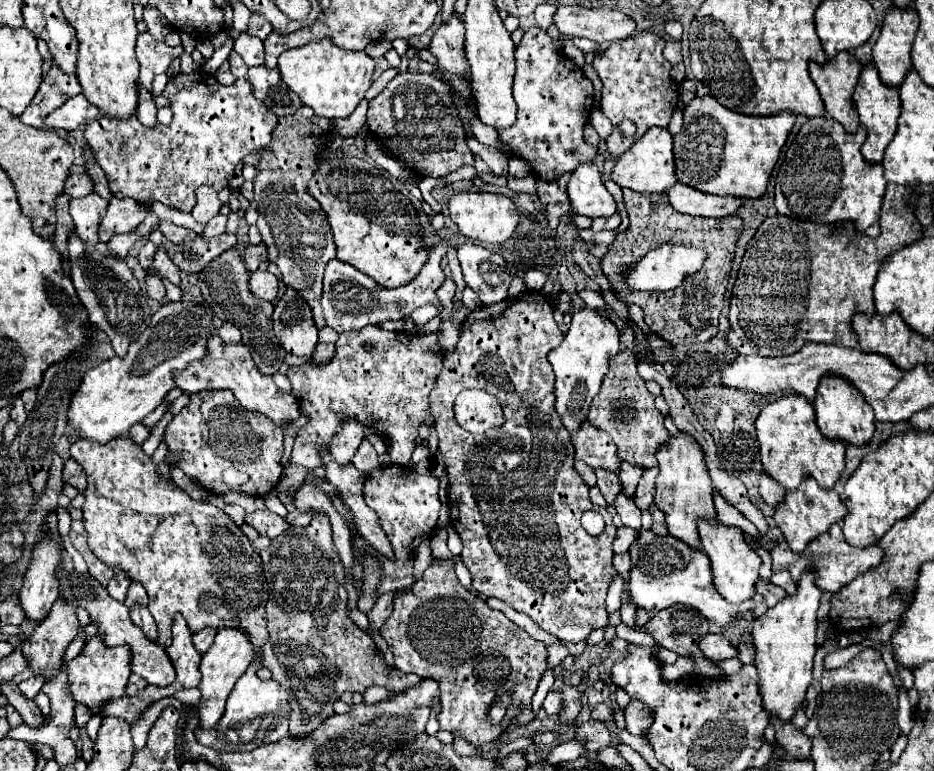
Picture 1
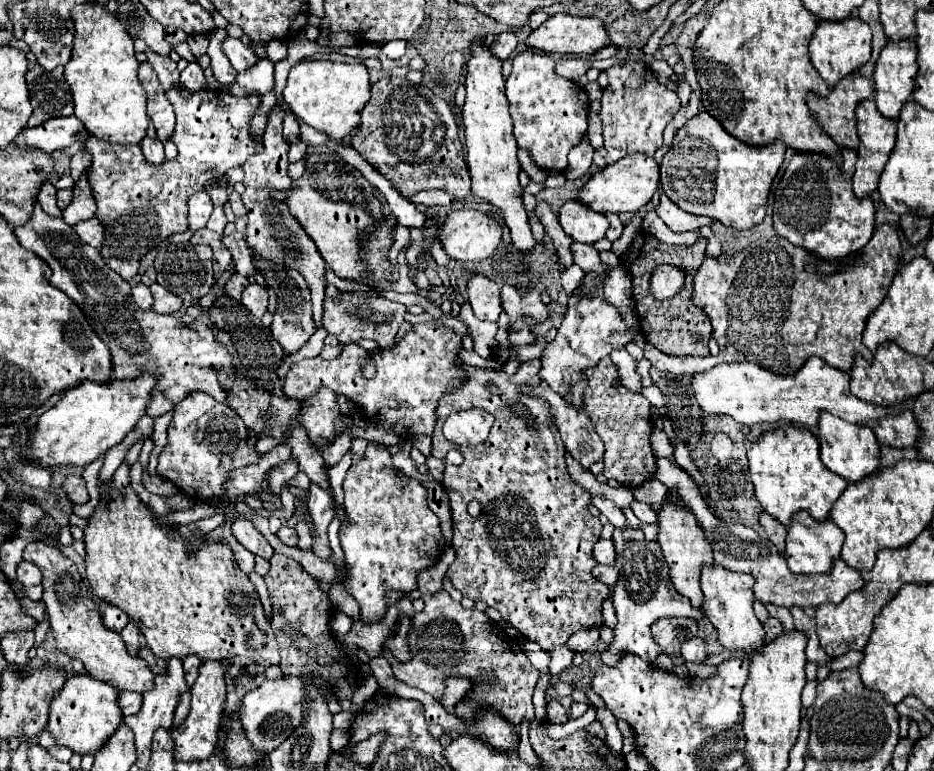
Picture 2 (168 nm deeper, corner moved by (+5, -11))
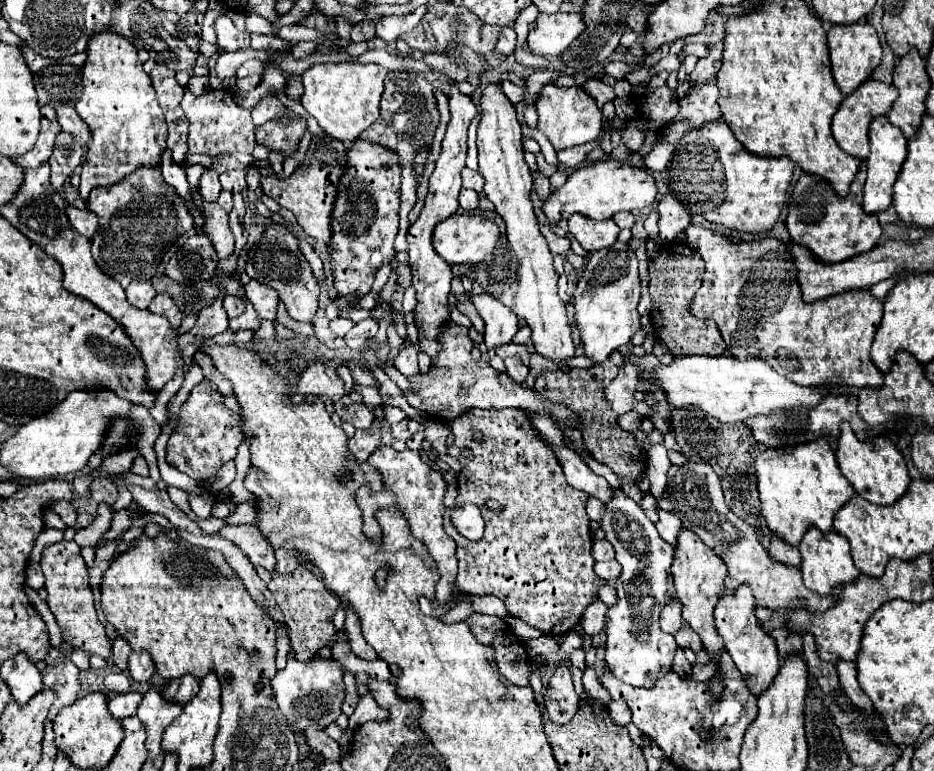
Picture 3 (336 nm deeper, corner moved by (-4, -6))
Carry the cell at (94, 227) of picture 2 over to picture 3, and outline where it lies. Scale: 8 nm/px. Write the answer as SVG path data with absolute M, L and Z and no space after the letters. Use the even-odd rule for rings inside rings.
M67 206L67 216L69 216L69 222L73 224L73 228L79 234L83 234L87 238L91 238L95 234L99 218L95 218L95 214L91 214L91 210L87 210L87 208L79 210L79 208L73 208L73 206Z

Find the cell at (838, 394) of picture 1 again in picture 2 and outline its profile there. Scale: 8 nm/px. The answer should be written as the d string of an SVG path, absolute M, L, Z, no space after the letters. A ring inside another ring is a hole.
M830 413L820 415L818 427L820 427L820 435L818 435L820 459L830 471L844 477L846 481L856 483L856 481L862 481L862 479L874 475L880 469L880 445L878 445L876 435L870 427L846 423Z

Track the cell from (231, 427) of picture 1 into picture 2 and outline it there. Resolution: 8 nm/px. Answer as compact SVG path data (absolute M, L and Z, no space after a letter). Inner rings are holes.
M192 391L174 407L172 415L172 423L168 425L168 443L158 457L156 471L194 501L220 497L230 471L262 459L256 455L254 447L246 443L246 425L236 411L202 391Z

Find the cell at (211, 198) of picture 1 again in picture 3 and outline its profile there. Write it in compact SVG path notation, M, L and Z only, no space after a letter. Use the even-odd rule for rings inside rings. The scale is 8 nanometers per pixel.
M205 170L205 174L201 176L199 190L201 190L203 200L207 200L207 202L217 202L217 198L219 198L221 184L219 184L217 176L219 176L219 174L217 174L215 170Z

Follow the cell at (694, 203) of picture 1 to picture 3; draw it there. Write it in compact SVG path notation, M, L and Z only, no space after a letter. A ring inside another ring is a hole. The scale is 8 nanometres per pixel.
M665 194L659 200L657 212L661 214L661 218L659 218L661 238L667 242L675 240L681 234L681 230L685 230L691 224L691 214L685 210L685 206L673 194Z

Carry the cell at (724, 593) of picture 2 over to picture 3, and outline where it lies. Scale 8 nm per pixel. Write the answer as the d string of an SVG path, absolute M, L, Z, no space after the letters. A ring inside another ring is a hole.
M739 586L737 590L725 590L725 594L721 594L715 606L715 622L717 622L719 636L723 636L725 650L731 654L739 672L747 676L745 680L751 692L759 696L759 692L763 692L775 678L781 658L779 658L773 636L769 636L761 628L761 622L755 616L755 598L751 594L751 586Z

